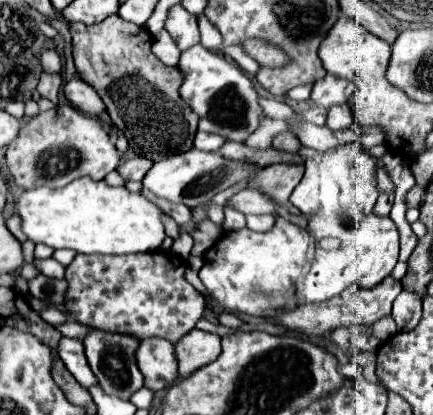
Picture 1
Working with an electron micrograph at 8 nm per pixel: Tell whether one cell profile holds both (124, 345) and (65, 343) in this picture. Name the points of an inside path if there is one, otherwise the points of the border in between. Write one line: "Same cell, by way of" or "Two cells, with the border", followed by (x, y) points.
Two cells, with the border (83, 341), (85, 355), (88, 364), (90, 365), (90, 368), (92, 369), (94, 376), (96, 377), (97, 383)

